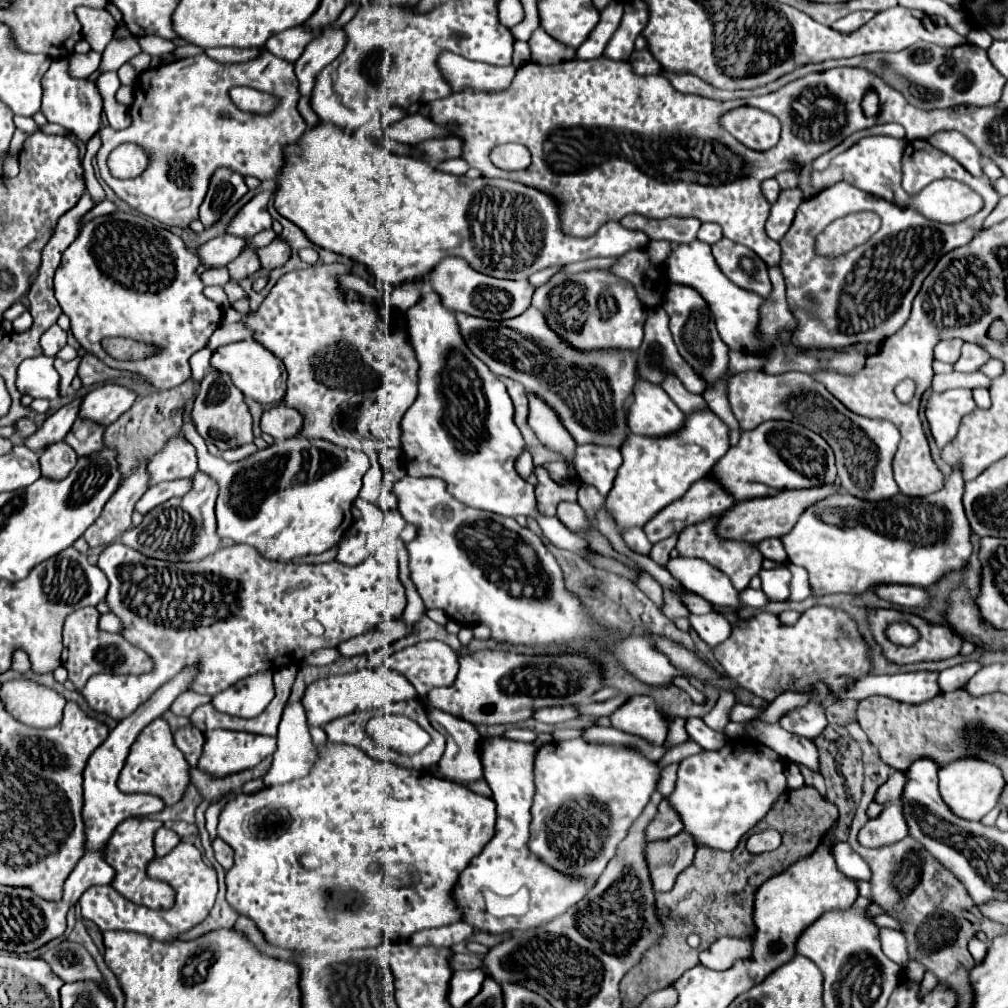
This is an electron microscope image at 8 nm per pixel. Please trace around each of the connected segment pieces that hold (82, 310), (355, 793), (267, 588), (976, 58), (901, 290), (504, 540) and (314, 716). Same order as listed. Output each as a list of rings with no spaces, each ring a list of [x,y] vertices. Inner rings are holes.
[[[115,211],[85,223],[77,241],[65,249],[55,273],[55,299],[63,313],[71,319],[71,331],[87,353],[113,369],[137,373],[143,381],[157,389],[173,389],[191,379],[189,357],[207,347],[209,337],[221,325],[223,317],[221,307],[203,295],[205,285],[201,277],[197,277],[197,267],[199,257],[183,245],[181,237],[143,215]],[[105,337],[131,337],[135,341],[153,343],[161,347],[161,353],[139,361],[117,361],[101,349],[101,339]]]
[[[325,743],[315,747],[317,749],[317,761],[313,763],[311,771],[307,777],[293,779],[291,783],[275,787],[275,791],[265,793],[265,789],[257,791],[255,795],[237,795],[231,799],[221,815],[219,815],[219,825],[217,833],[219,837],[229,843],[237,845],[235,849],[235,865],[233,869],[227,871],[225,883],[227,883],[227,901],[237,909],[241,915],[251,917],[257,927],[265,933],[265,939],[273,945],[293,949],[293,951],[321,951],[321,953],[335,953],[341,949],[361,949],[361,947],[377,947],[387,939],[391,941],[407,941],[415,931],[429,929],[429,927],[443,927],[461,921],[461,911],[453,903],[453,889],[457,885],[459,873],[471,863],[473,857],[481,853],[485,843],[489,843],[495,834],[496,805],[491,799],[481,797],[461,785],[455,785],[445,779],[437,777],[417,777],[421,773],[429,771],[419,771],[419,769],[407,769],[395,763],[383,763],[377,759],[371,759],[367,753],[363,753],[359,747],[343,745],[343,743]],[[303,853],[319,853],[323,859],[323,865],[319,869],[303,869],[299,863],[299,857]]]
[[[115,541],[111,545],[105,547],[105,551],[99,555],[99,561],[97,561],[97,567],[107,575],[109,579],[109,591],[107,591],[107,597],[105,597],[105,603],[109,607],[109,611],[113,615],[117,615],[121,619],[121,625],[123,625],[123,637],[137,645],[139,649],[143,649],[145,653],[151,655],[151,659],[155,661],[155,669],[151,673],[145,673],[141,677],[131,677],[131,675],[120,676],[113,675],[113,673],[101,673],[93,675],[86,683],[85,687],[81,690],[82,695],[85,695],[89,707],[93,707],[95,711],[103,711],[107,715],[111,715],[113,719],[125,719],[127,715],[131,715],[139,705],[143,705],[153,693],[155,689],[159,689],[165,681],[173,679],[181,669],[193,665],[193,663],[199,663],[201,669],[199,669],[199,675],[195,677],[191,689],[197,691],[197,693],[205,693],[205,695],[217,695],[221,691],[225,691],[227,687],[231,687],[233,683],[249,677],[251,673],[259,673],[259,671],[265,671],[265,669],[277,669],[277,667],[285,667],[285,663],[301,663],[311,651],[315,649],[321,649],[321,647],[337,647],[339,643],[343,641],[349,641],[351,637],[357,637],[357,635],[363,635],[367,631],[373,631],[379,623],[383,621],[391,621],[391,619],[399,619],[403,615],[403,609],[407,605],[407,599],[405,599],[405,589],[397,577],[397,567],[387,567],[387,565],[381,565],[377,563],[373,557],[365,559],[363,563],[351,567],[351,565],[343,565],[339,561],[329,561],[329,563],[317,563],[317,565],[293,565],[293,563],[279,563],[279,561],[271,561],[271,559],[265,559],[257,549],[249,547],[249,545],[235,545],[235,547],[223,547],[219,549],[213,557],[207,557],[205,561],[197,561],[197,563],[167,563],[167,561],[157,561],[157,559],[151,559],[151,557],[145,557],[141,555],[139,551],[133,551],[131,547]]]
[[[917,43],[899,53],[873,53],[859,55],[851,59],[839,61],[823,61],[813,63],[815,71],[825,71],[831,67],[863,67],[877,73],[883,81],[903,93],[903,97],[919,107],[919,109],[949,109],[959,105],[987,107],[995,105],[1001,99],[1001,91],[1005,87],[1005,77],[991,65],[987,51],[977,49],[975,45],[957,45],[957,47],[939,47],[933,43]]]
[[[917,139],[913,143],[907,143],[907,149],[903,153],[903,163],[905,163],[905,179],[903,179],[903,189],[909,195],[917,195],[923,187],[927,187],[931,181],[935,179],[943,179],[943,177],[953,177],[957,181],[967,183],[971,189],[975,189],[977,193],[981,193],[981,197],[985,199],[985,207],[973,215],[971,219],[965,219],[961,223],[955,225],[943,225],[943,223],[935,223],[929,221],[925,217],[921,217],[921,213],[917,213],[913,207],[899,207],[895,203],[889,203],[881,197],[869,195],[857,187],[853,187],[851,183],[839,181],[827,189],[823,189],[819,195],[801,201],[801,205],[795,211],[795,219],[791,223],[791,229],[785,233],[785,237],[779,241],[781,245],[781,271],[785,277],[785,285],[787,285],[787,303],[789,309],[793,311],[793,315],[799,321],[799,327],[795,331],[795,343],[801,347],[845,347],[845,345],[853,345],[853,343],[867,343],[867,341],[883,341],[887,337],[891,337],[897,329],[901,329],[911,313],[911,301],[915,299],[923,279],[931,273],[931,269],[935,267],[935,263],[949,251],[967,245],[979,231],[983,225],[983,219],[997,207],[999,203],[999,193],[993,189],[991,181],[987,177],[973,177],[957,159],[949,157],[947,153],[941,153],[939,149],[935,149],[933,145],[929,145],[923,139]],[[855,211],[873,211],[881,217],[881,229],[861,247],[855,247],[853,251],[835,257],[835,259],[827,259],[827,257],[819,257],[815,253],[815,237],[833,221],[839,217],[845,217],[849,213]],[[873,275],[883,275],[881,279],[877,279],[877,283],[873,285]]]
[[[407,475],[397,481],[391,491],[399,499],[399,511],[405,521],[421,529],[419,537],[407,543],[407,551],[411,579],[417,585],[425,609],[443,609],[451,619],[471,627],[475,623],[487,623],[491,627],[491,637],[501,643],[547,645],[557,641],[571,645],[575,641],[597,639],[593,635],[595,625],[587,621],[581,601],[565,589],[559,563],[533,531],[521,527],[511,517],[501,517],[463,505],[447,493],[445,481],[441,479],[415,479]]]
[[[379,667],[379,669],[361,669],[349,675],[339,675],[339,677],[327,677],[311,683],[305,691],[303,697],[303,707],[305,707],[307,723],[321,727],[337,717],[355,713],[355,711],[367,711],[367,709],[381,709],[385,705],[397,703],[397,701],[407,701],[417,697],[413,685],[401,677],[401,673],[389,669],[389,667]]]

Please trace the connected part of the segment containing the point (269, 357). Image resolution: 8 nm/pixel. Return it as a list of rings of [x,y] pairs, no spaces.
[[[255,339],[237,341],[219,347],[211,357],[211,369],[219,373],[227,373],[233,385],[249,399],[269,405],[269,403],[283,403],[287,391],[287,371],[281,359],[277,359],[269,349],[265,349]]]

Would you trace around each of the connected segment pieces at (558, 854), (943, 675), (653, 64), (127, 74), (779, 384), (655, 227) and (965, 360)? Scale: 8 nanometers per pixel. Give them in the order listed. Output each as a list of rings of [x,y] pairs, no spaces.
[[[579,737],[539,747],[534,776],[529,847],[561,873],[597,879],[649,803],[661,767],[635,747],[589,743]]]
[[[965,661],[961,665],[955,665],[955,667],[949,667],[945,671],[939,673],[939,679],[941,679],[941,691],[955,691],[959,689],[965,681],[969,681],[969,677],[973,677],[983,665],[977,663],[977,661]]]
[[[647,49],[634,51],[629,61],[633,65],[635,73],[639,73],[639,75],[651,75],[651,73],[657,75],[657,73],[661,73],[661,65],[657,63],[657,60]]]
[[[127,62],[123,64],[117,71],[121,84],[123,86],[133,85],[138,77],[134,68]]]
[[[745,371],[733,375],[729,379],[729,403],[743,431],[755,429],[769,419],[783,419],[801,423],[819,433],[835,451],[839,481],[847,493],[867,501],[889,499],[899,493],[891,471],[891,461],[901,437],[897,427],[889,421],[869,419],[849,411],[825,391],[821,383],[813,381],[809,373],[789,371],[783,375],[767,375],[761,371]]]
[[[629,215],[621,221],[623,227],[641,229],[645,231],[652,240],[668,240],[672,243],[687,244],[695,240],[695,235],[701,227],[701,221],[697,219],[679,219],[669,217],[669,221],[649,221],[641,215]]]
[[[965,343],[963,351],[961,351],[961,357],[955,363],[955,371],[959,371],[959,373],[979,371],[981,365],[985,365],[989,359],[991,359],[991,355],[985,349],[981,349],[975,343]]]

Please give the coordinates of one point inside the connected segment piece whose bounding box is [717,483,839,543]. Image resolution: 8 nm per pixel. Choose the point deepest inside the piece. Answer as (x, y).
(753, 520)

